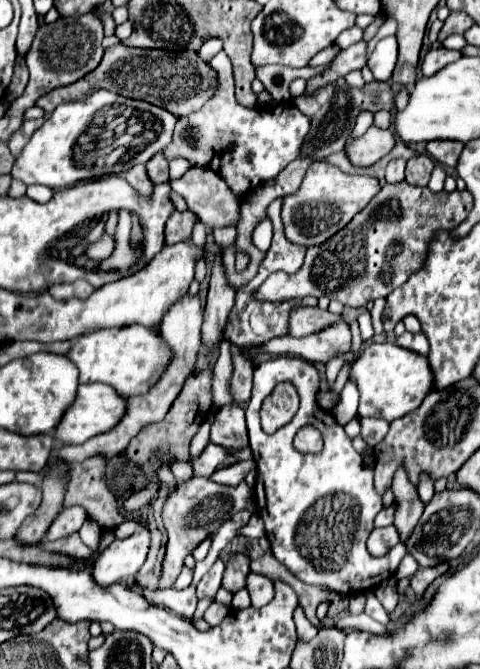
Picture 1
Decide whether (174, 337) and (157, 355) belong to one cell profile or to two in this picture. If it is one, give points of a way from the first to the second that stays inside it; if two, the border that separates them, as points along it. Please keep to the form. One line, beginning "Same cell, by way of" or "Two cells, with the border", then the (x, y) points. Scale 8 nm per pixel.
Two cells, with the border (154, 383), (172, 358), (171, 349), (164, 343), (163, 339), (160, 339), (160, 334), (157, 330)

